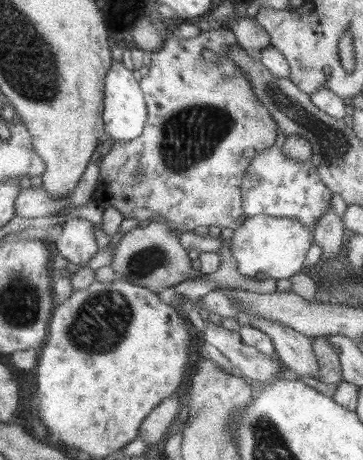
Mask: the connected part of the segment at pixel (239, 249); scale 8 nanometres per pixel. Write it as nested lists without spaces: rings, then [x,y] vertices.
[[[263,214],[246,217],[245,221],[233,230],[231,238],[227,239],[239,273],[254,280],[265,277],[285,279],[301,272],[313,241],[312,231],[298,222],[298,219]]]

